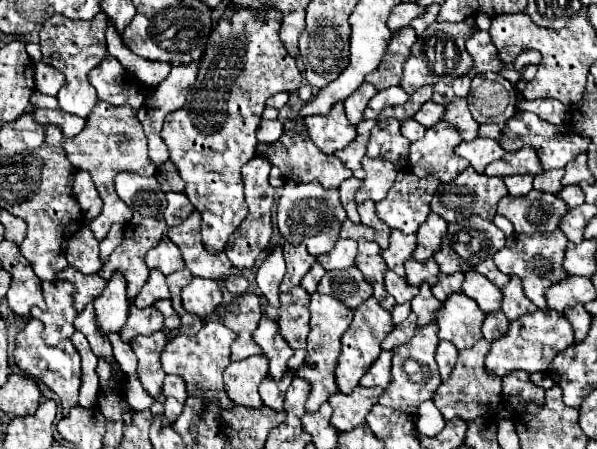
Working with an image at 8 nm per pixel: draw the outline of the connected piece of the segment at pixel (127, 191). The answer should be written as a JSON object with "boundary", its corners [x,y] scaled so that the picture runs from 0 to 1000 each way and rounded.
{"boundary":[[[199,388],[193,396],[193,423],[199,437],[219,437],[216,450],[223,450],[219,454],[223,486],[209,503],[206,539],[186,561],[183,579],[173,588],[173,597],[162,610],[173,615],[176,624],[186,624],[186,615],[193,606],[203,606],[213,624],[213,664],[216,664],[216,673],[223,673],[226,659],[236,650],[240,633],[246,628],[246,615],[250,615],[250,597],[246,597],[240,575],[243,575],[250,552],[266,543],[266,535],[273,530],[273,517],[280,517],[280,499],[273,490],[273,437],[276,437],[276,428],[266,419],[266,405],[260,401],[260,392],[240,396],[233,388]]]}

